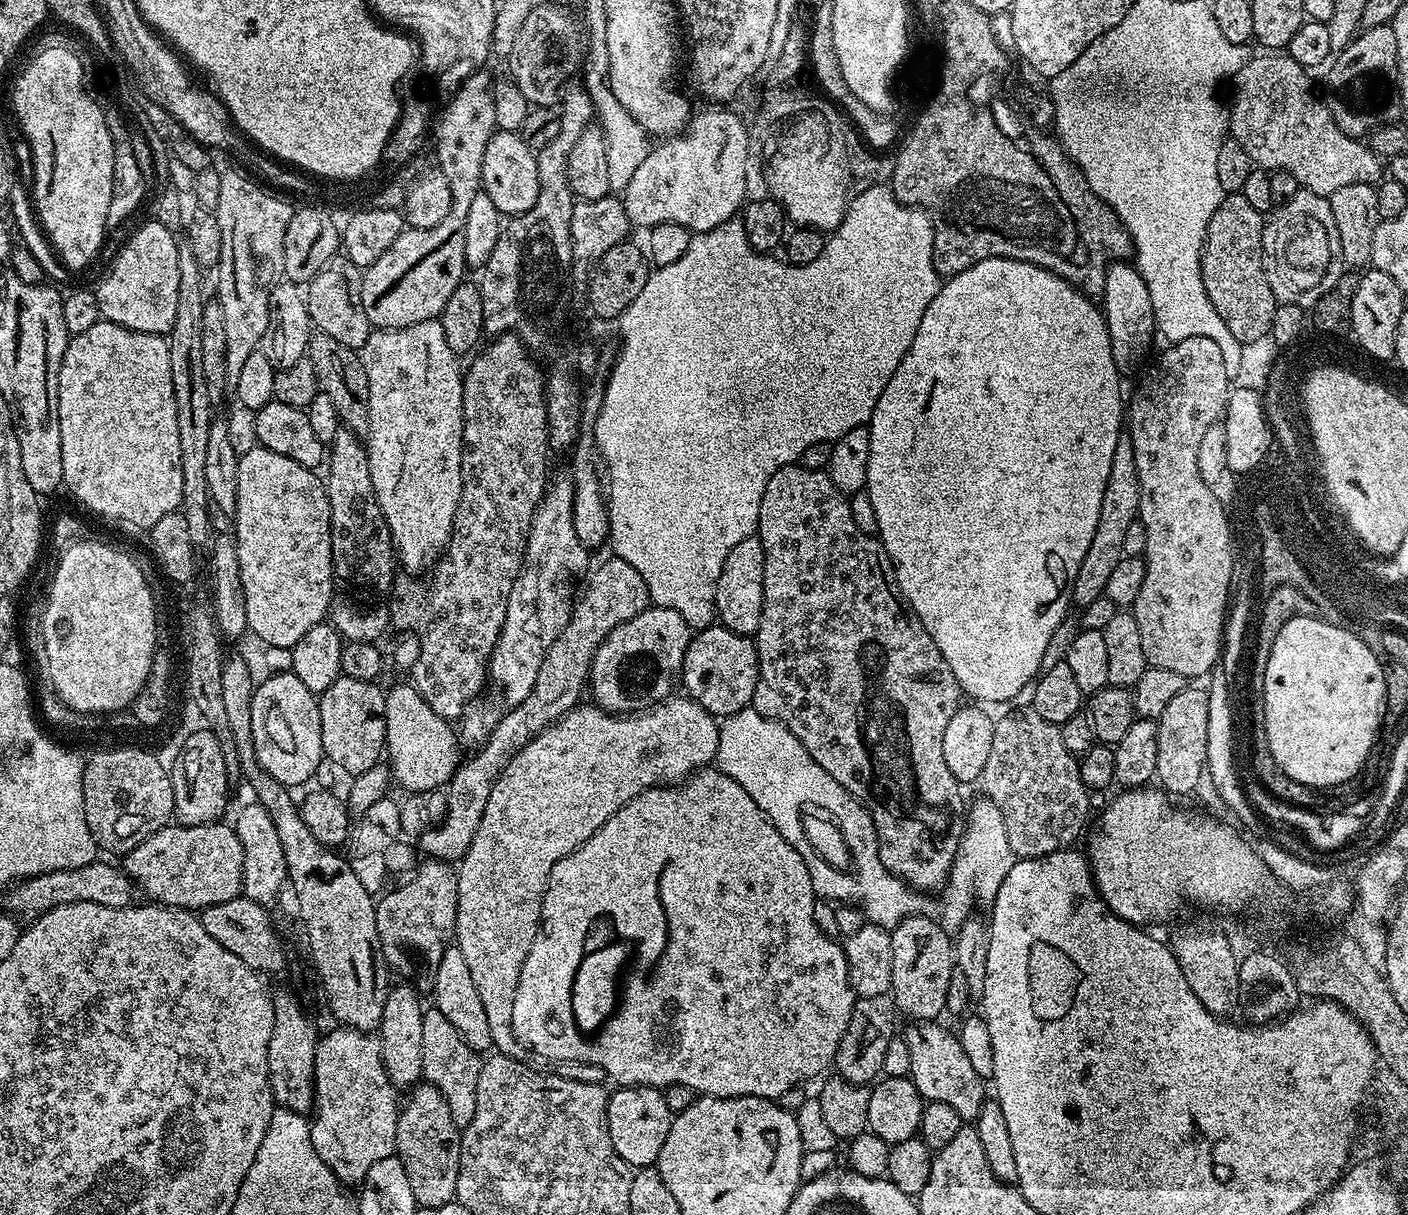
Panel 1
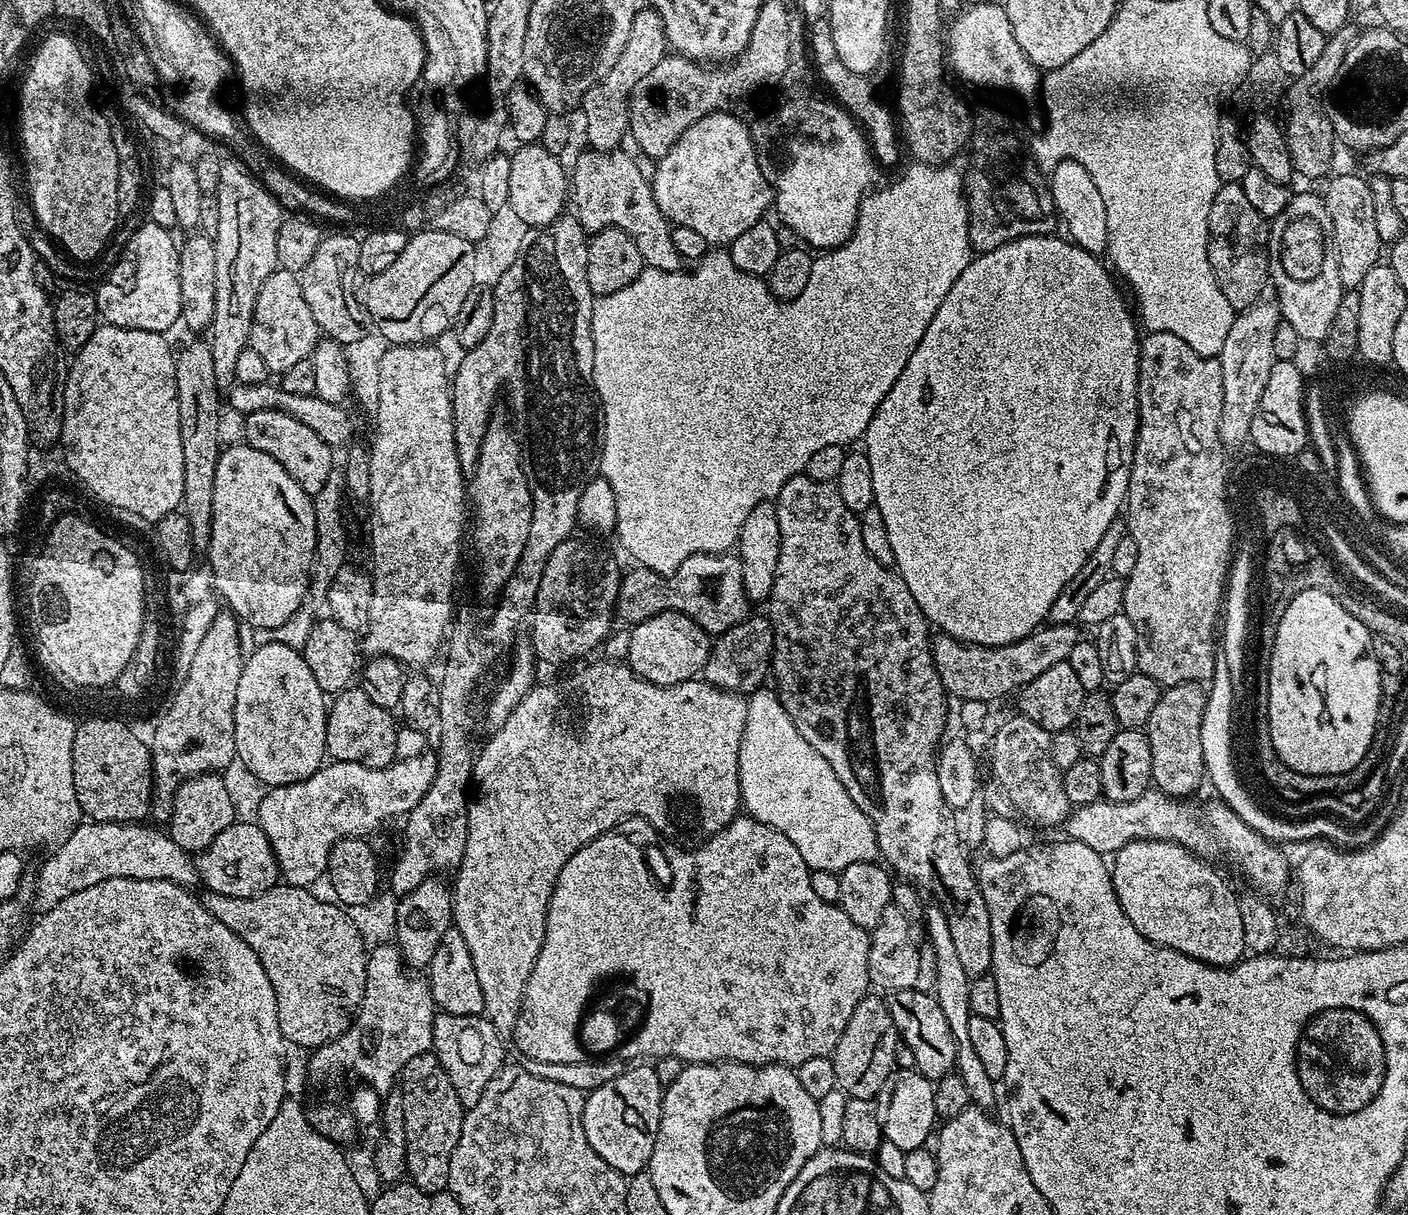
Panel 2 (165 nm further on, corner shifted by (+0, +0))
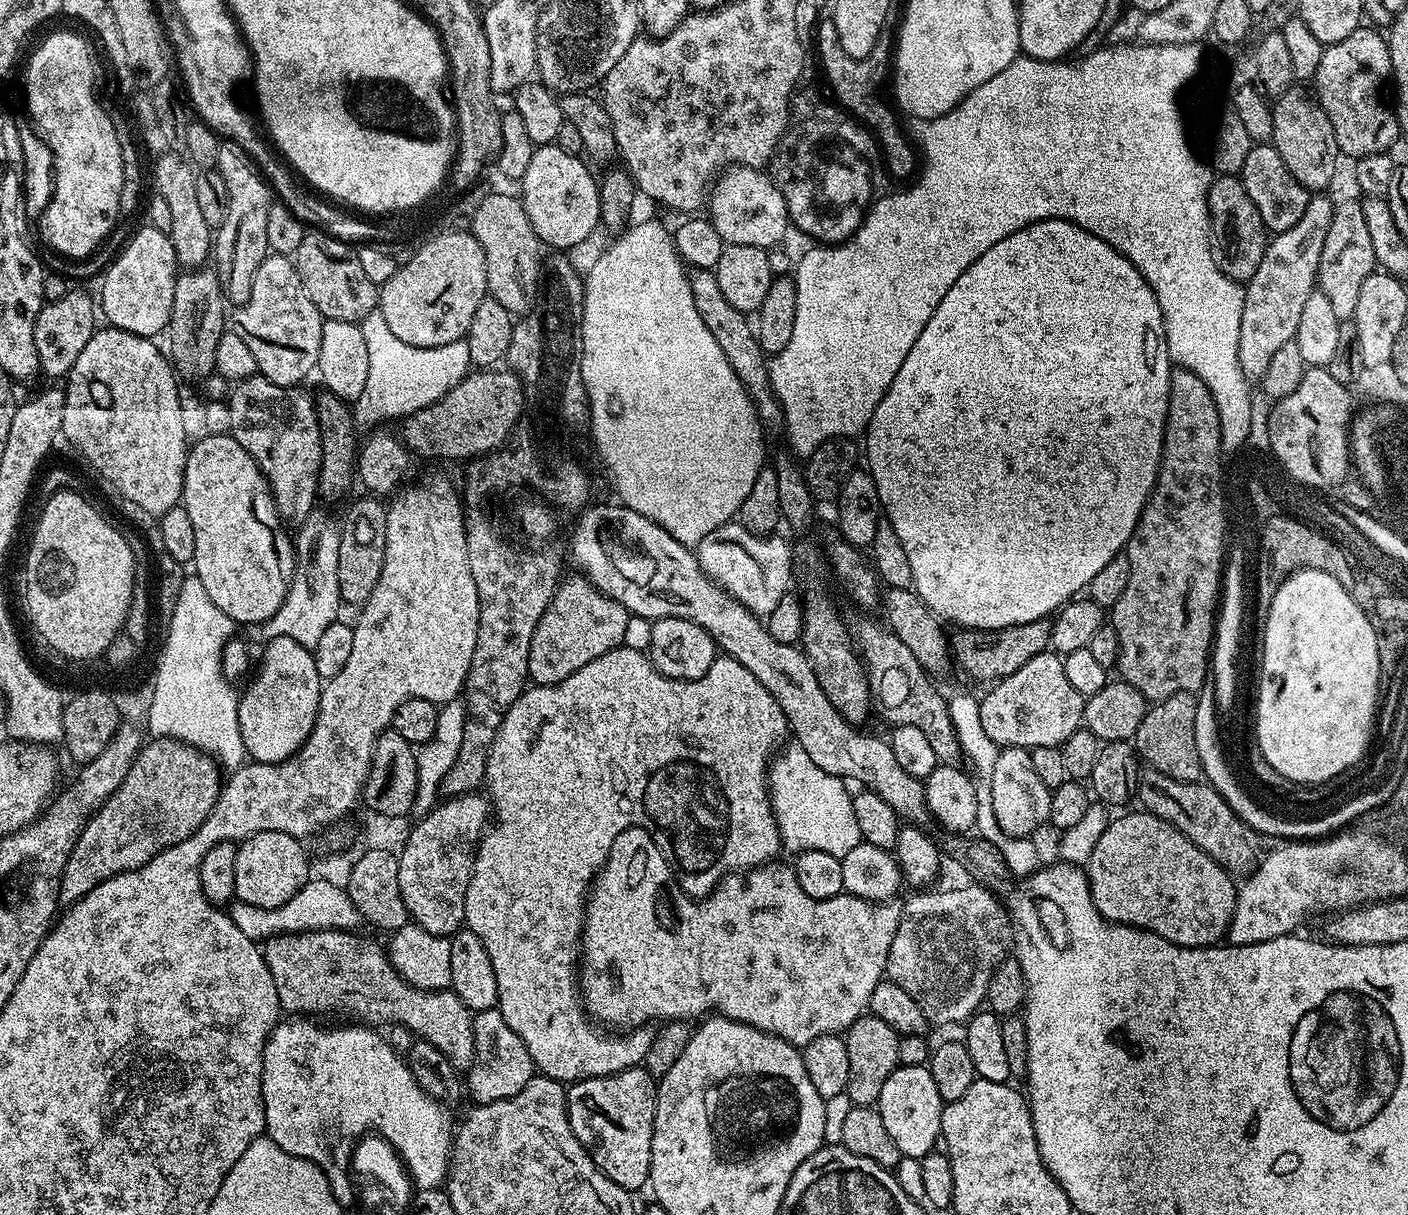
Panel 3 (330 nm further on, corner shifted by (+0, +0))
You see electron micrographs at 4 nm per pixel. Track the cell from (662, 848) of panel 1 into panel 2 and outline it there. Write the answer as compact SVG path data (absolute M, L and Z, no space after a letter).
M738 814L721 832L711 833L704 844L704 848L692 848L687 852L684 848L679 848L676 844L664 844L660 837L661 833L649 822L640 816L631 816L628 820L623 820L620 824L614 825L610 830L606 830L598 838L594 838L586 846L582 846L566 862L562 868L562 874L558 874L556 885L552 891L552 897L548 903L548 918L546 920L546 938L542 950L538 954L538 962L534 964L534 970L526 984L520 1016L516 1020L516 1034L514 1045L521 1052L524 1060L537 1060L547 1064L569 1064L570 1062L582 1062L589 1059L588 1040L584 1037L584 1019L596 1019L596 1052L595 1059L605 1062L640 1062L645 1058L659 1058L662 1056L673 1056L683 1060L685 1064L719 1064L721 1062L731 1062L733 1064L787 1064L795 1066L802 1062L807 1062L810 1058L822 1058L831 1056L834 1049L838 1046L838 1038L842 1038L842 1030L846 1030L846 1022L850 1022L850 1014L854 1014L854 1006L862 1002L862 998L869 995L870 985L868 983L868 959L870 958L870 935L869 929L856 925L839 904L827 904L810 890L810 878L812 872L802 862L802 854L798 854L794 842L786 838L777 828L772 828L769 824L763 824L760 820L755 820L751 814Z

